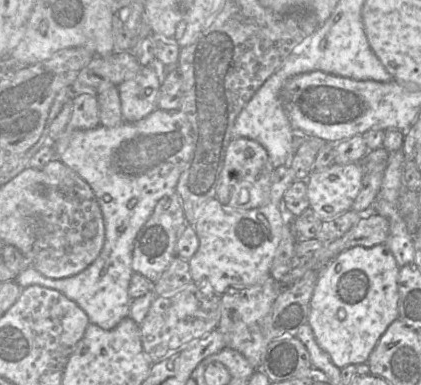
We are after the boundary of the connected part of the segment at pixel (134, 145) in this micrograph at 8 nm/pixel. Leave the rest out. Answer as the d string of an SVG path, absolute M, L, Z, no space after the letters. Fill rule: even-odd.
M155 109L145 118L133 123L123 121L115 127L99 125L88 130L63 131L52 146L56 157L84 179L93 190L104 220L104 246L94 262L76 275L59 279L48 278L33 266L27 265L17 275L17 284L22 289L30 285L40 285L61 292L85 311L91 323L105 330L115 328L122 319L129 317L132 299L128 290L134 272L132 254L135 238L153 213L157 202L176 192L178 179L191 154L192 142L193 132L186 116L179 111L162 109Z

